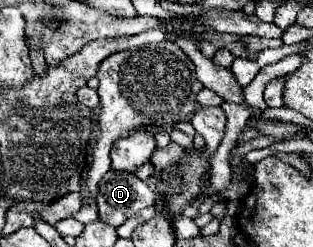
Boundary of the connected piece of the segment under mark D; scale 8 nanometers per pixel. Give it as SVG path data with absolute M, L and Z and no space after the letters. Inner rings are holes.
M110 170L98 188L100 192L96 204L100 210L100 220L114 228L124 224L138 210L154 204L154 192L134 174L118 174Z

